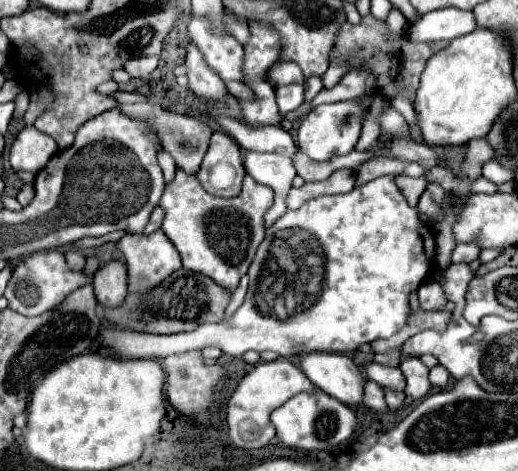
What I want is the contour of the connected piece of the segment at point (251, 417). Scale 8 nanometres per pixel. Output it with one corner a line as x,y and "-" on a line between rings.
277,358
273,362
259,362
253,370
239,382
237,390
229,398
227,404
227,424
229,424
229,438
237,448
263,448
275,436
275,428
269,420
273,408
285,404
293,394
299,392
315,392
317,386
309,382
309,378
285,358

